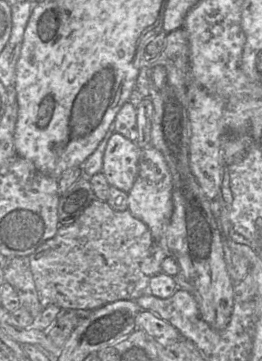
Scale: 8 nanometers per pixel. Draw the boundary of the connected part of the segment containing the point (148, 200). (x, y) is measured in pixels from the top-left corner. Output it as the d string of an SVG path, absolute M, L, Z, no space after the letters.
M155 148L141 150L138 176L128 192L128 210L147 225L156 240L161 240L173 213L172 187L172 176L162 153Z

